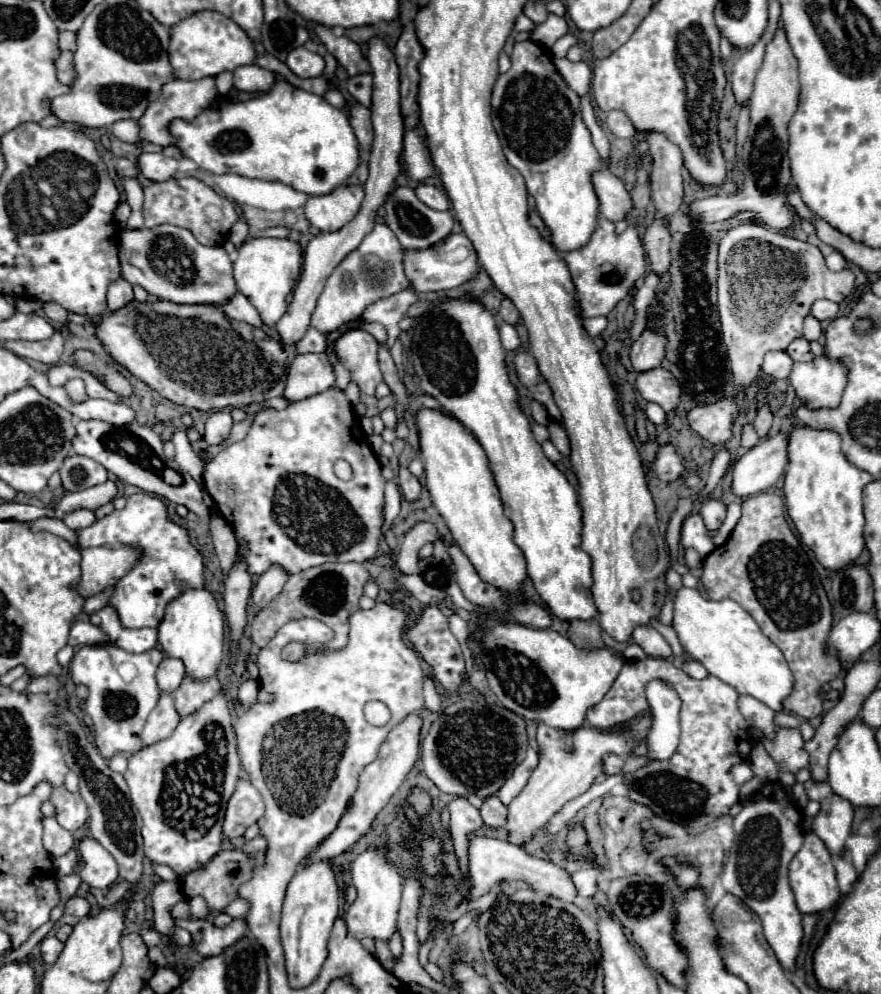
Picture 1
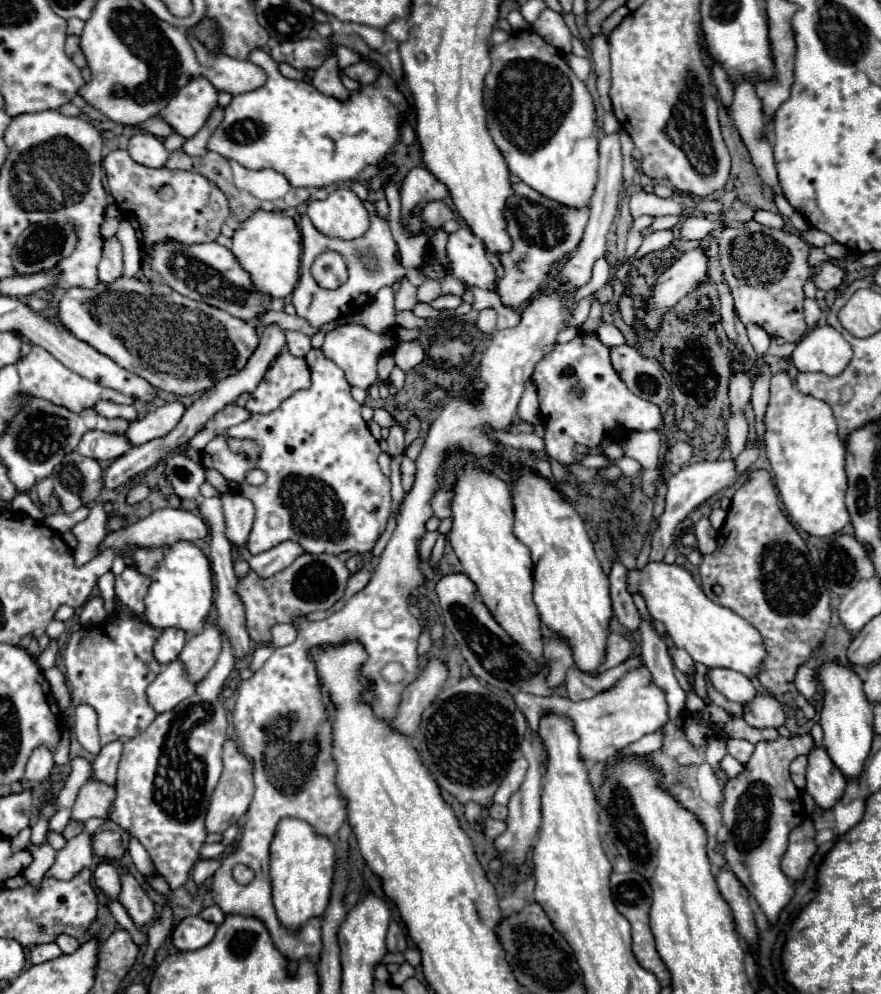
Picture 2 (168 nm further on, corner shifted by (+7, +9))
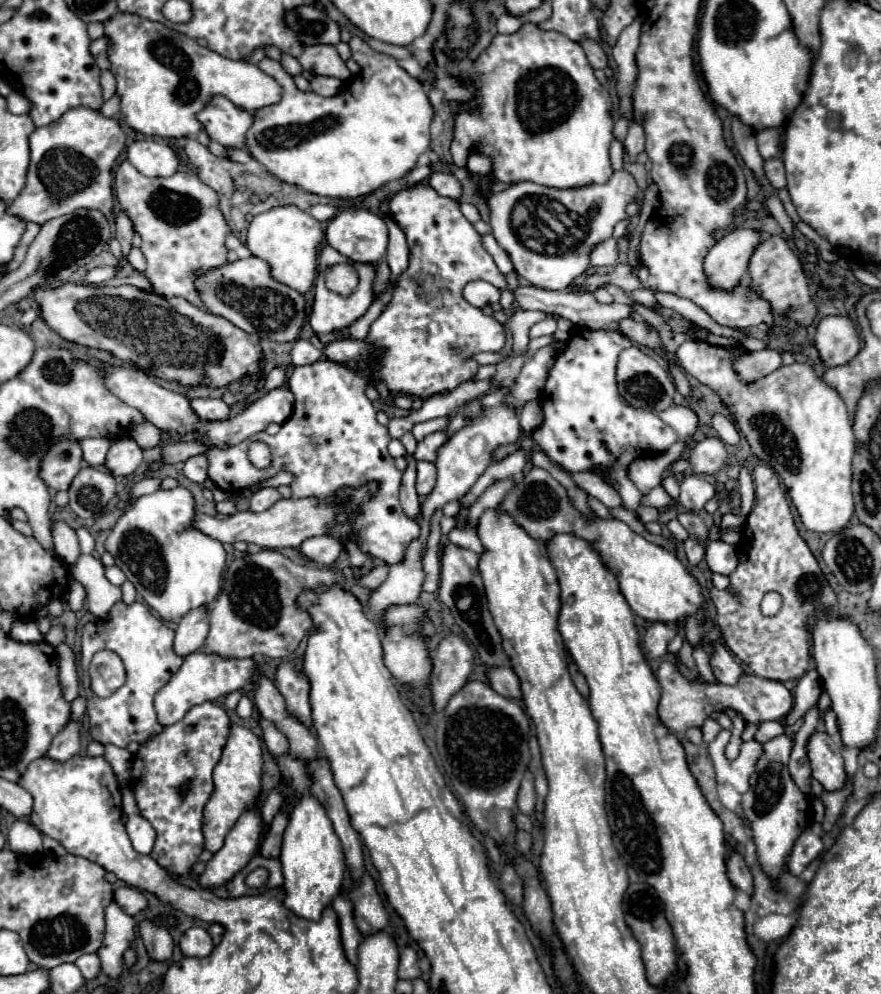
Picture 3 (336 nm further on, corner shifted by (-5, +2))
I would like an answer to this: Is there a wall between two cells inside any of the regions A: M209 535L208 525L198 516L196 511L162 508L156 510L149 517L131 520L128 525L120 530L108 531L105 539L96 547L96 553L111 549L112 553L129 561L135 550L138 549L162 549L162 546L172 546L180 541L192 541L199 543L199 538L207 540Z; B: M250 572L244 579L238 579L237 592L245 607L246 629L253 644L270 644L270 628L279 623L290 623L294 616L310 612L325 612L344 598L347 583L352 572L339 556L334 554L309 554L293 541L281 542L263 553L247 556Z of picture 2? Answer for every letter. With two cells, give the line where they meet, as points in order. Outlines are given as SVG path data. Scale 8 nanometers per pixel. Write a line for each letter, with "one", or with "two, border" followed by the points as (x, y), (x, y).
A: one
B: two, border (304, 553), (301, 553), (287, 567), (269, 577), (259, 577), (250, 570)

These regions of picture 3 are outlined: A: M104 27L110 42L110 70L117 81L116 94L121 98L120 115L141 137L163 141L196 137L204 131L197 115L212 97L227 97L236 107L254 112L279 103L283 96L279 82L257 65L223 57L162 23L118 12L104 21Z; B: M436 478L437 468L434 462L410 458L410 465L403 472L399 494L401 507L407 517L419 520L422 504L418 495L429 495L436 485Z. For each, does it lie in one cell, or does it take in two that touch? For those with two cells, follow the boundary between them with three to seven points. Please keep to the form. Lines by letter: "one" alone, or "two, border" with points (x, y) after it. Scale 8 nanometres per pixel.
A: one
B: two, border (416, 461), (414, 484), (418, 494)

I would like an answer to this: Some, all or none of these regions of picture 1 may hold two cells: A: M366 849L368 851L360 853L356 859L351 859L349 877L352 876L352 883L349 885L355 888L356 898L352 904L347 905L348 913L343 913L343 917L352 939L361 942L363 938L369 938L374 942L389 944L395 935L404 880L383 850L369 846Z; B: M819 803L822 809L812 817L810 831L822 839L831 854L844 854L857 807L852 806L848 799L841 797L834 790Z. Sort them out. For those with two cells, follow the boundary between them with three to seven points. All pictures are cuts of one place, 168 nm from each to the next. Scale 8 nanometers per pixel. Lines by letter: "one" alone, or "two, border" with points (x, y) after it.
A: one
B: one

